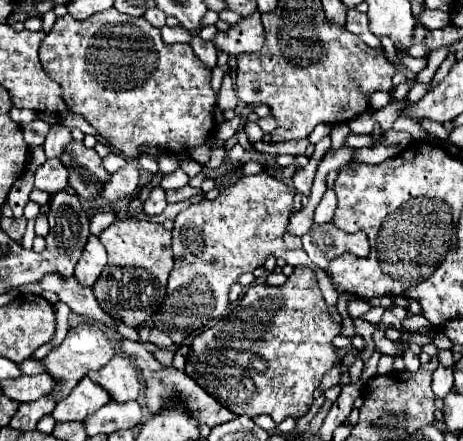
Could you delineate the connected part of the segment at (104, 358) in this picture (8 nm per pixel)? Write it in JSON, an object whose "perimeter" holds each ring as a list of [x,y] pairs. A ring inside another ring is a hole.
{"perimeter":[[[78,324],[76,328],[70,328],[68,336],[64,338],[64,342],[62,342],[60,346],[56,346],[56,348],[44,358],[44,364],[46,364],[48,374],[62,382],[60,390],[54,392],[56,402],[62,400],[62,398],[86,376],[88,370],[98,370],[98,368],[102,368],[104,364],[110,362],[110,358],[116,356],[116,352],[118,352],[118,340],[108,338],[106,332],[100,330],[100,326],[96,326],[96,324]]]}

